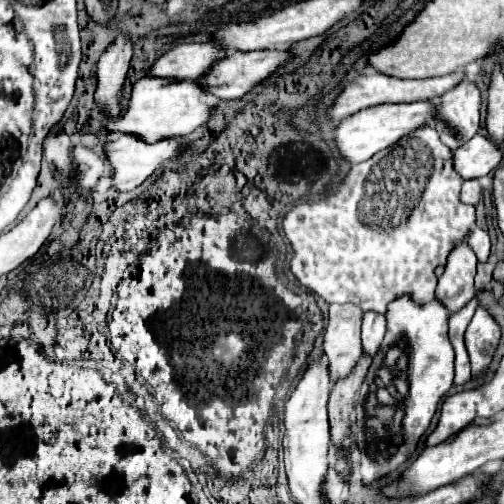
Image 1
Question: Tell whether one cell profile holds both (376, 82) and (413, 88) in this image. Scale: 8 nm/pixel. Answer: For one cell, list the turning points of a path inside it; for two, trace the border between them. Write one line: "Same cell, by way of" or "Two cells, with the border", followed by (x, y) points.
Same cell, by way of (395, 92)

